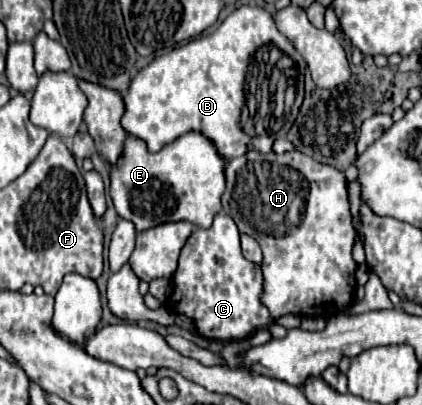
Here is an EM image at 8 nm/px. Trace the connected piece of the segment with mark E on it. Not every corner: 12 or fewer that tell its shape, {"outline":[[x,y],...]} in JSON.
{"outline":[[202,132],[160,152],[128,136],[120,218],[148,230],[222,210],[226,158]]}

